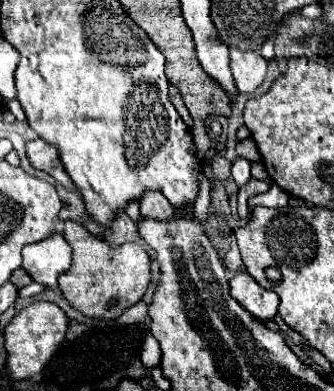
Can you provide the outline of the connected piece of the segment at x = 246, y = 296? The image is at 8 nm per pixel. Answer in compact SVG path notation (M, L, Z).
M235 273L229 279L229 287L231 287L231 297L235 301L239 301L239 305L249 311L255 319L259 319L261 323L273 319L277 315L277 305L279 305L279 297L267 289L263 289L253 277L249 277L249 273Z

